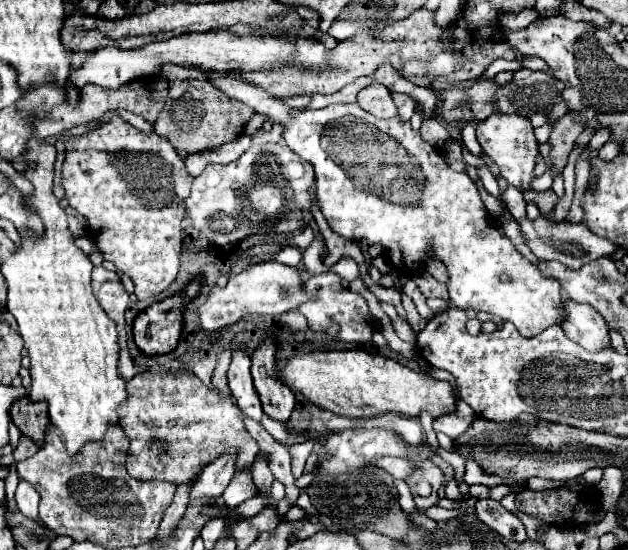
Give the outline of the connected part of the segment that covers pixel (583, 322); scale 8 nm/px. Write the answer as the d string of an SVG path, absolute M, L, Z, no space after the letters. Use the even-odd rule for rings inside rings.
M567 301L565 311L567 321L563 323L563 331L571 341L579 343L589 353L611 347L607 325L603 325L603 321L599 321L599 317L595 317L595 313L587 309L587 305L575 305L573 301Z

